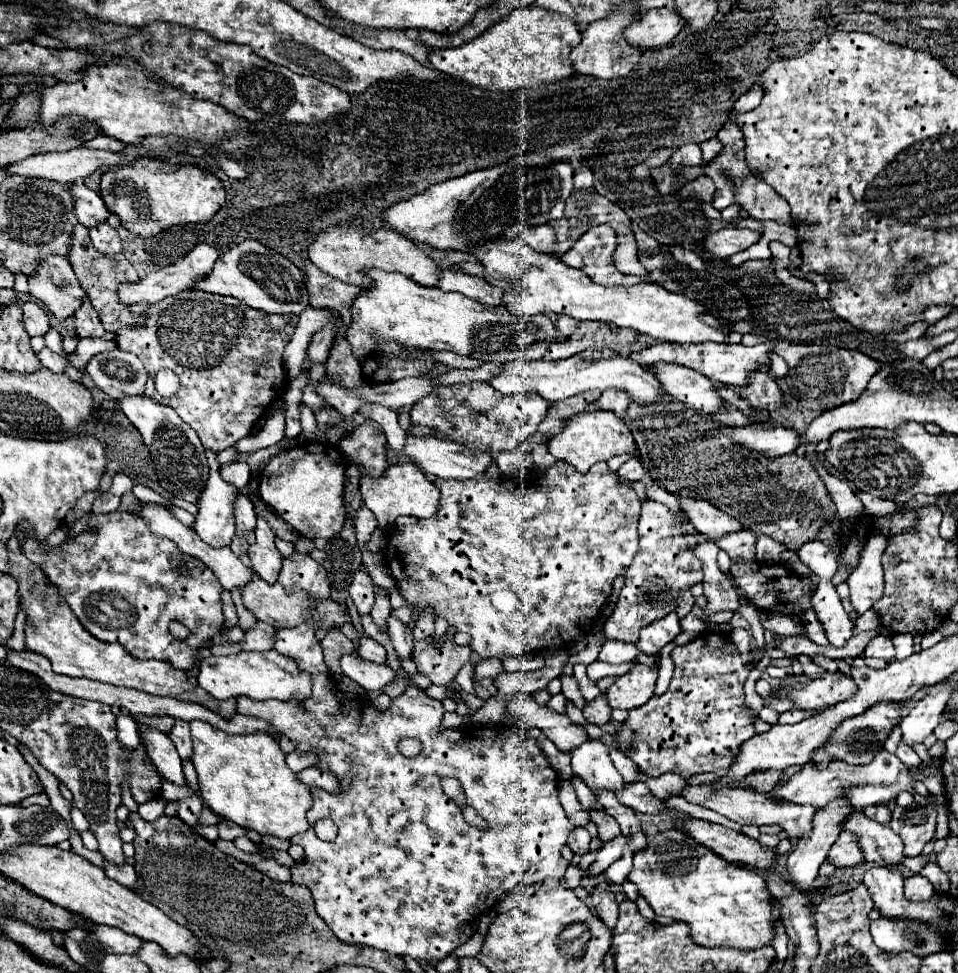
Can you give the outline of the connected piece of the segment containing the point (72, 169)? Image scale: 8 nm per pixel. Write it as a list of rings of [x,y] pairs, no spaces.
[[[77,147],[65,153],[41,153],[37,157],[27,157],[25,161],[17,161],[17,165],[7,165],[3,167],[5,175],[9,177],[27,177],[27,179],[51,179],[51,181],[59,181],[59,183],[71,183],[71,181],[79,181],[87,175],[91,175],[95,169],[99,167],[113,167],[119,165],[119,155],[113,151],[97,151],[97,149],[85,149],[85,147]]]

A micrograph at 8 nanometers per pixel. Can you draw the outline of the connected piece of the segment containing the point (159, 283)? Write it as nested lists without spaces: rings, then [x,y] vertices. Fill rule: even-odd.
[[[201,243],[201,245],[197,245],[193,251],[189,251],[185,257],[181,257],[179,263],[173,263],[173,265],[167,265],[167,267],[163,267],[163,269],[159,269],[159,271],[153,271],[153,273],[149,273],[147,277],[135,281],[135,283],[125,283],[125,285],[121,285],[121,289],[117,291],[117,297],[119,297],[119,301],[121,301],[123,305],[127,305],[127,307],[129,307],[129,305],[135,305],[135,303],[141,303],[141,301],[145,301],[145,303],[163,301],[163,299],[169,297],[169,295],[177,295],[179,291],[193,289],[193,281],[199,279],[199,277],[203,277],[205,273],[209,273],[209,271],[213,269],[213,263],[217,261],[217,257],[219,257],[217,247],[207,245],[207,243]]]

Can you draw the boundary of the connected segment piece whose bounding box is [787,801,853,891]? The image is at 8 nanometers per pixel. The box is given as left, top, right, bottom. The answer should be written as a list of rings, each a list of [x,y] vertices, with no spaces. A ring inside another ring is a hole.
[[[837,801],[837,803],[829,803],[823,809],[817,811],[815,821],[813,821],[813,831],[805,833],[799,843],[795,845],[793,853],[789,853],[789,861],[787,861],[787,875],[791,877],[789,883],[797,885],[797,889],[807,891],[813,883],[813,879],[817,877],[817,871],[821,867],[821,863],[825,861],[825,855],[829,851],[829,847],[835,843],[837,835],[841,833],[841,823],[849,817],[849,813],[853,811],[853,807],[847,801]]]

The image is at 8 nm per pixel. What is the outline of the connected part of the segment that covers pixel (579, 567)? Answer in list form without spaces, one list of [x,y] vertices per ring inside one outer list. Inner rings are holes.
[[[555,461],[547,471],[535,473],[533,481],[529,481],[527,487],[524,487],[519,478],[499,475],[499,477],[491,479],[485,473],[479,473],[477,477],[473,477],[469,481],[435,479],[435,485],[441,491],[439,511],[433,517],[419,519],[413,525],[395,527],[389,535],[389,543],[387,543],[387,551],[385,551],[385,563],[389,567],[393,581],[395,581],[395,587],[399,591],[399,595],[407,601],[407,607],[413,613],[417,611],[417,615],[423,615],[425,609],[431,609],[433,617],[443,617],[449,623],[449,627],[453,627],[455,631],[463,631],[463,633],[471,635],[469,647],[481,659],[491,659],[491,657],[507,659],[513,655],[527,657],[527,655],[531,655],[535,651],[543,651],[543,649],[569,649],[571,647],[569,643],[573,643],[577,637],[583,637],[591,631],[601,607],[605,605],[605,601],[611,595],[613,579],[627,571],[627,567],[633,563],[633,557],[637,553],[637,543],[639,543],[637,523],[639,523],[639,513],[641,513],[641,501],[637,499],[631,485],[625,485],[617,473],[609,471],[605,461],[599,461],[597,465],[593,465],[593,469],[589,469],[587,473],[579,473],[567,461]]]

